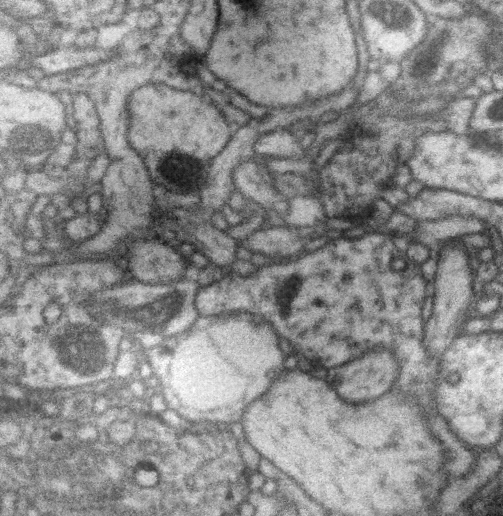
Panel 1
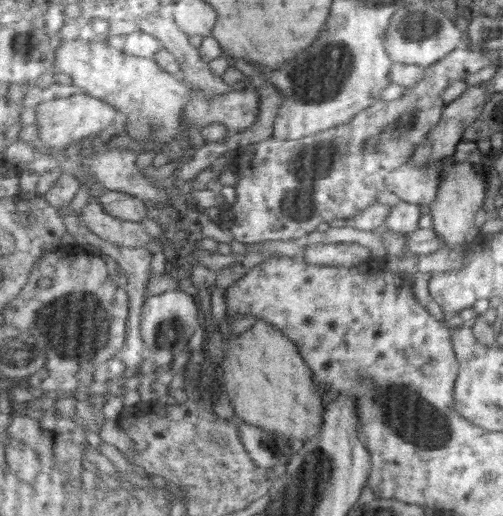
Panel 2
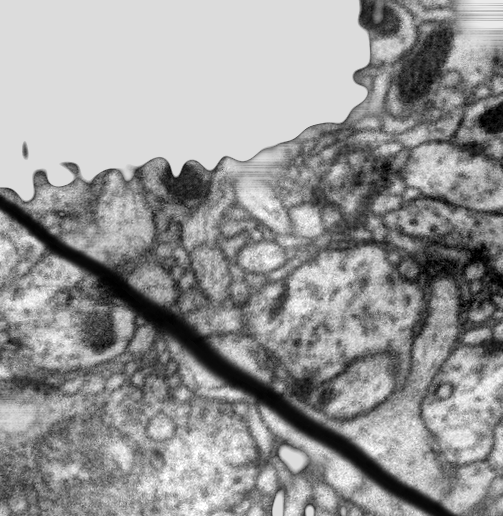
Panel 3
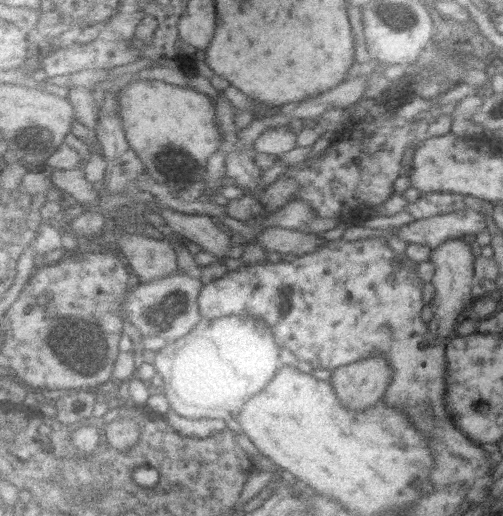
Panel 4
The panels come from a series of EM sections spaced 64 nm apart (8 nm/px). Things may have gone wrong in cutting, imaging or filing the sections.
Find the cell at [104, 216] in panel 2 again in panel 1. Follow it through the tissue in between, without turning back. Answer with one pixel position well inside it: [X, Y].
[153, 261]

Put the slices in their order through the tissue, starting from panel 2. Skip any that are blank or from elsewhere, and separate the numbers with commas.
2, 4, 1, 3

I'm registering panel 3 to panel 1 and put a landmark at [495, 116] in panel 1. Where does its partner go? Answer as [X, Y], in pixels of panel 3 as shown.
[489, 125]

